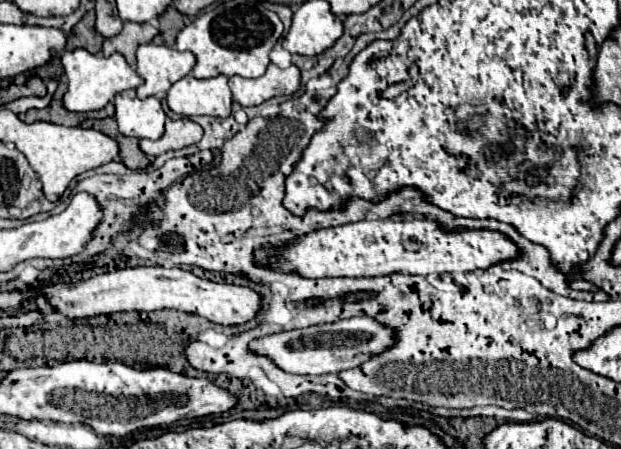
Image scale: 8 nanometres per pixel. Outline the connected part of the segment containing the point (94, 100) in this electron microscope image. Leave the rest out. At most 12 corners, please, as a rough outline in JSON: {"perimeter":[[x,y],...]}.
{"perimeter":[[64,53],[64,107],[98,111],[142,77],[118,53]]}

